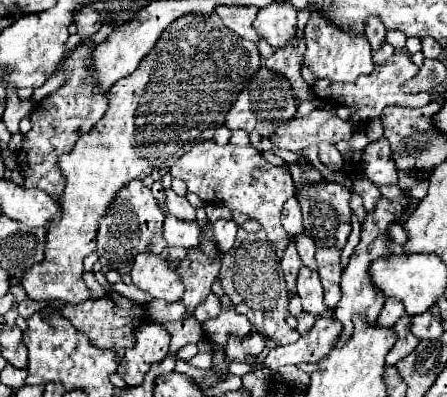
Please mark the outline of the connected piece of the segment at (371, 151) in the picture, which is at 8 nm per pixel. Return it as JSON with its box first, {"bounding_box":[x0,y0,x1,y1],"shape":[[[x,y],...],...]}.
{"bounding_box":[359,136,399,188],"shape":[[[381,136],[375,142],[369,142],[363,148],[359,164],[363,168],[363,174],[367,174],[367,178],[371,178],[371,182],[377,188],[387,186],[387,184],[397,184],[397,180],[399,180],[395,162],[391,158],[389,142],[385,136]]]}

